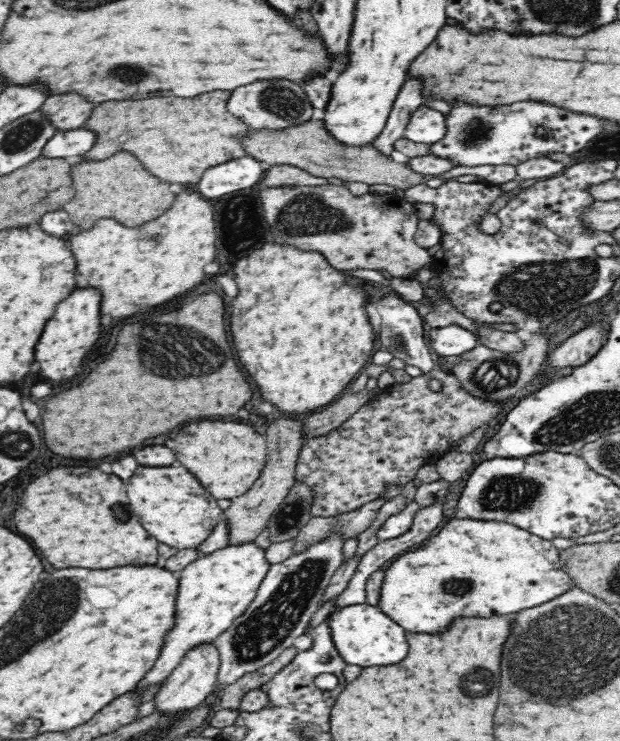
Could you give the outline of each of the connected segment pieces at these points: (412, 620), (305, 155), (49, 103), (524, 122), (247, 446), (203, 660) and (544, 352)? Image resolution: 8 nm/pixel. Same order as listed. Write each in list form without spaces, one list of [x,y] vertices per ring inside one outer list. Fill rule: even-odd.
[[[454,518],[436,534],[419,545],[416,552],[399,556],[385,570],[380,598],[376,607],[390,616],[396,624],[410,632],[436,634],[442,632],[456,616],[480,616],[518,613],[554,600],[575,586],[561,569],[560,551],[551,540],[520,530],[508,522],[482,522],[470,518]]]
[[[310,119],[304,124],[282,130],[253,131],[241,140],[248,155],[270,165],[292,165],[320,178],[339,178],[345,182],[364,182],[364,184],[387,184],[408,190],[424,183],[424,174],[412,170],[408,162],[399,163],[386,156],[373,144],[348,146],[338,142],[326,128],[323,120]]]
[[[64,92],[50,95],[41,109],[60,131],[84,127],[94,106],[96,103],[86,100],[81,94]]]
[[[516,102],[510,106],[466,106],[454,104],[446,118],[446,136],[429,145],[430,152],[462,166],[498,166],[520,164],[530,159],[546,157],[550,152],[574,154],[598,136],[604,122],[584,114],[566,112],[542,102]]]
[[[194,422],[178,432],[176,456],[216,498],[232,500],[250,490],[266,464],[266,440],[252,426],[238,422]]]
[[[204,642],[188,650],[180,664],[172,671],[159,691],[155,694],[156,710],[160,712],[185,712],[196,709],[200,702],[210,698],[217,684],[220,670],[220,653],[214,642]]]
[[[545,330],[539,332],[522,332],[522,350],[518,352],[502,352],[492,350],[484,345],[476,345],[472,350],[462,355],[462,364],[458,364],[453,375],[470,394],[478,398],[491,398],[492,400],[512,400],[521,397],[526,381],[532,381],[548,356],[550,337]]]

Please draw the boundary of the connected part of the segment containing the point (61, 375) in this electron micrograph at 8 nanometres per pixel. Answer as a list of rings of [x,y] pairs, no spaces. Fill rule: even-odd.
[[[78,288],[74,290],[60,306],[56,314],[46,324],[44,334],[36,344],[36,360],[40,362],[42,376],[54,382],[70,380],[76,376],[74,368],[80,368],[84,362],[86,352],[96,344],[100,338],[102,324],[100,324],[100,292],[96,288]]]

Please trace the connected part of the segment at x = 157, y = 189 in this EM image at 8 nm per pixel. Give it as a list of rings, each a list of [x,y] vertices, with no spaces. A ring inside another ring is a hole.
[[[120,152],[100,162],[82,160],[72,168],[72,180],[76,196],[64,206],[64,210],[70,214],[70,220],[76,226],[86,230],[90,230],[100,218],[116,218],[128,228],[140,226],[164,214],[176,196],[166,182],[160,182],[156,176],[148,174],[142,162],[130,152]]]

